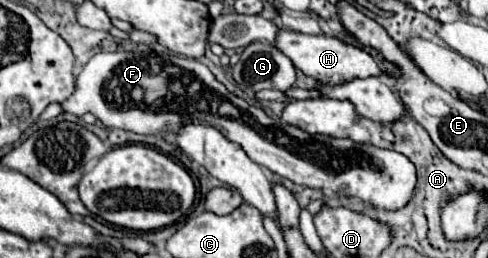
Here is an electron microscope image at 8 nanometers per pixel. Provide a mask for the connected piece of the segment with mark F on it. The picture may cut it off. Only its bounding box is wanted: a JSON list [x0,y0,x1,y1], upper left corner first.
[61,51,415,209]

